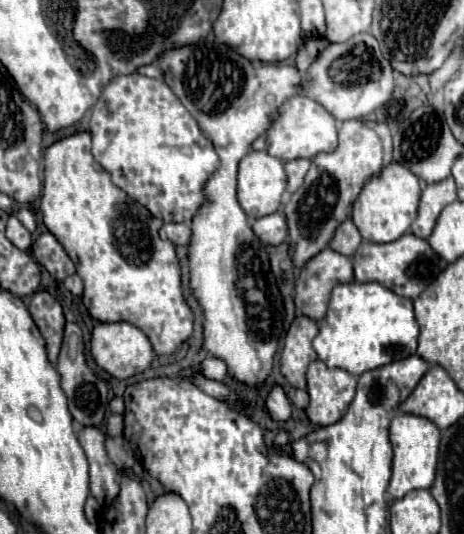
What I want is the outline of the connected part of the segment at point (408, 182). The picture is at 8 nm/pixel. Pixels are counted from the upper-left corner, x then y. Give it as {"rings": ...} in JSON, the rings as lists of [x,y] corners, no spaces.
{"rings":[[[393,161],[379,175],[371,177],[365,183],[359,199],[353,205],[351,219],[357,225],[357,229],[365,241],[391,243],[409,231],[413,219],[417,217],[419,195],[421,195],[421,185],[419,185],[417,175],[413,175],[409,169],[401,167],[401,163]]]}

